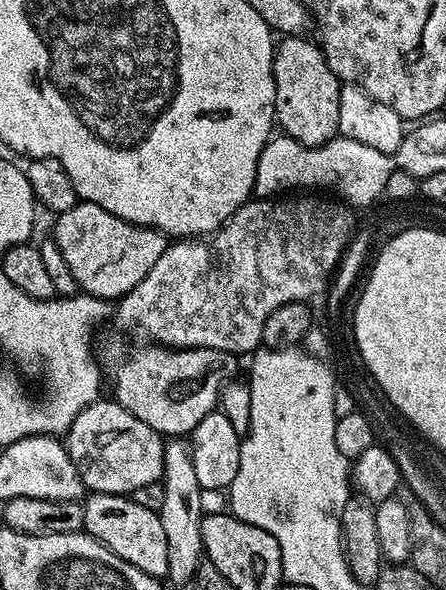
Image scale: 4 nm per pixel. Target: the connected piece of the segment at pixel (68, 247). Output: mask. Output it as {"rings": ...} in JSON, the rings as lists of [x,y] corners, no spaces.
{"rings":[[[77,201],[70,209],[59,212],[55,219],[56,228],[50,231],[51,238],[56,240],[58,249],[62,249],[62,257],[66,265],[70,265],[70,273],[74,273],[81,292],[95,299],[118,301],[130,293],[130,289],[154,269],[158,257],[162,257],[169,245],[166,236],[155,227],[127,223],[114,217],[114,213],[106,213],[97,203]]]}

